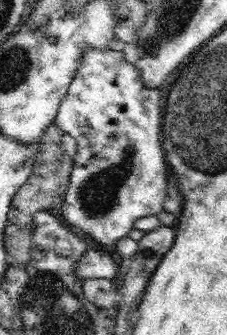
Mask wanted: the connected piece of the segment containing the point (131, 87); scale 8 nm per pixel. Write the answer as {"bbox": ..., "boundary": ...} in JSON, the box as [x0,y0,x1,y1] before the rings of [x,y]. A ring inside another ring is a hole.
{"bbox":[54,48,168,251],"boundary":[[[86,48],[82,60],[80,60],[80,66],[76,70],[76,74],[69,84],[69,89],[66,93],[66,98],[62,100],[62,104],[58,109],[56,118],[54,118],[54,124],[70,136],[74,137],[77,142],[76,156],[74,156],[73,170],[70,176],[70,182],[68,184],[68,190],[66,190],[66,196],[64,196],[64,202],[60,206],[62,212],[60,218],[66,222],[73,230],[76,230],[80,235],[92,238],[97,248],[102,250],[113,251],[116,242],[120,238],[124,238],[127,234],[134,229],[134,223],[140,220],[142,217],[149,218],[160,212],[163,209],[164,196],[166,196],[166,188],[168,188],[168,181],[166,180],[168,162],[164,152],[161,151],[160,142],[162,141],[163,134],[163,121],[162,121],[162,108],[164,108],[165,101],[162,100],[162,96],[158,89],[153,89],[144,86],[144,83],[140,80],[139,71],[130,63],[126,61],[123,52],[116,50],[95,50],[94,48]]]}

